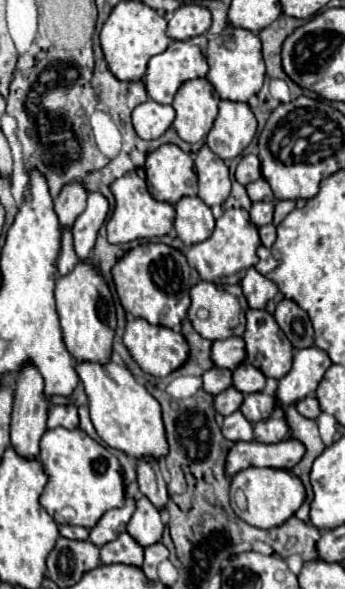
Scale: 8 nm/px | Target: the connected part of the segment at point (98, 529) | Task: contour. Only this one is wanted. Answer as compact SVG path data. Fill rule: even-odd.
M127 497L123 507L111 509L111 511L107 511L107 513L99 519L99 523L91 529L89 541L101 547L101 545L105 545L105 543L117 539L117 537L125 531L127 523L129 523L129 519L131 519L131 515L133 515L133 511L135 511L135 499L133 499L133 497Z

